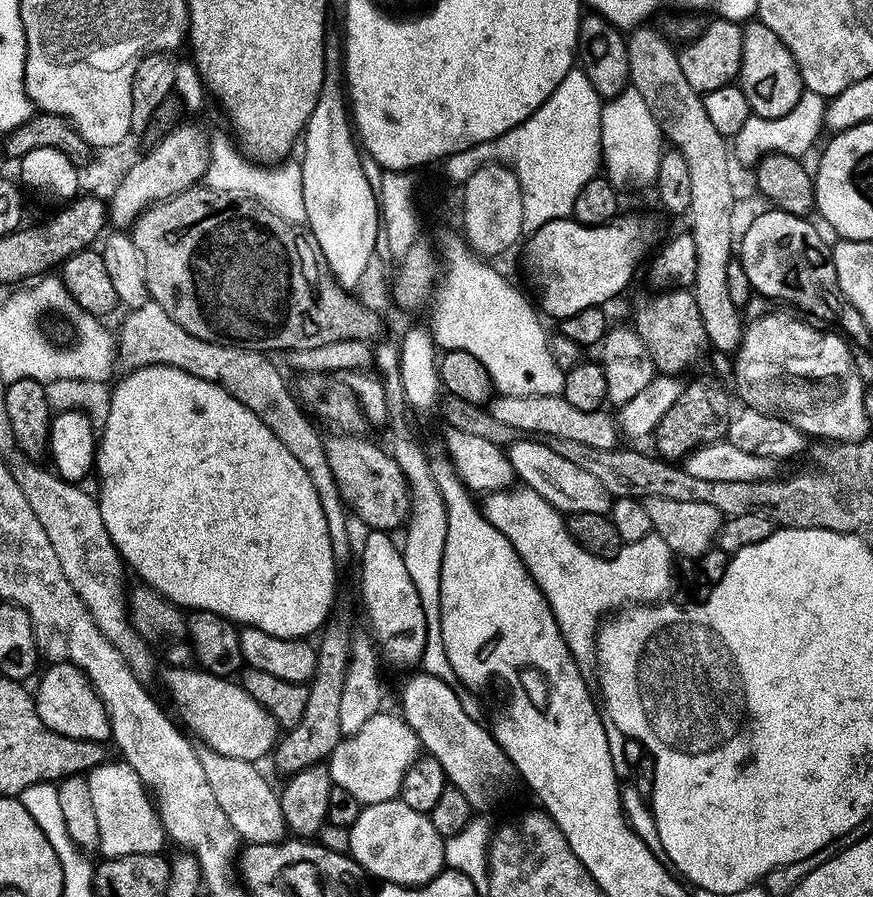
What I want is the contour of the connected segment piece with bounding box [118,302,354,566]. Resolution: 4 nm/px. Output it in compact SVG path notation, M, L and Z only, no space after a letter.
M151 302L131 309L127 315L120 332L118 328L118 350L121 357L128 358L131 367L169 364L178 370L186 370L198 378L222 386L234 398L238 398L242 406L258 414L274 438L278 438L278 442L282 442L282 446L286 446L286 450L298 458L302 470L310 474L314 494L318 494L318 502L322 504L322 514L326 518L326 530L330 534L330 546L337 565L344 566L351 556L353 559L354 547L346 532L350 516L346 511L346 501L340 497L334 482L334 474L330 474L330 462L326 462L325 437L316 433L317 425L301 407L290 384L284 381L283 374L272 365L273 357L262 352L252 352L248 348L238 348L235 344L216 344L213 340L194 338L194 334L182 330L182 326L178 326L178 322L174 322L174 318L170 318L162 306Z

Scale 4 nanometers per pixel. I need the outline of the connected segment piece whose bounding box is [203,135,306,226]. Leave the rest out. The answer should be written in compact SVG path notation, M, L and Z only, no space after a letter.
M212 136L208 146L208 165L204 171L203 183L219 192L231 192L251 196L269 208L278 218L300 226L306 221L306 201L302 199L302 170L292 158L265 166L253 162L231 139Z

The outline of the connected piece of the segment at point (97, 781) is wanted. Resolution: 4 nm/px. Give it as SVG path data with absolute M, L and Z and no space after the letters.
M125 762L117 763L99 764L86 776L94 814L98 814L99 851L104 852L105 857L160 852L166 843L166 835L157 809L135 770Z

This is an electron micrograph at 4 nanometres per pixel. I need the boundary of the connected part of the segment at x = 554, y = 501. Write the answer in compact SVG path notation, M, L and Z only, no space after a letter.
M516 438L507 445L506 451L512 469L516 472L516 480L523 487L535 490L546 502L550 502L550 506L554 506L562 514L573 512L605 514L611 509L614 500L602 486L602 482L598 482L594 474L582 470L582 466L574 466L574 462L562 458L562 454L552 449L551 443L541 442L536 438Z

